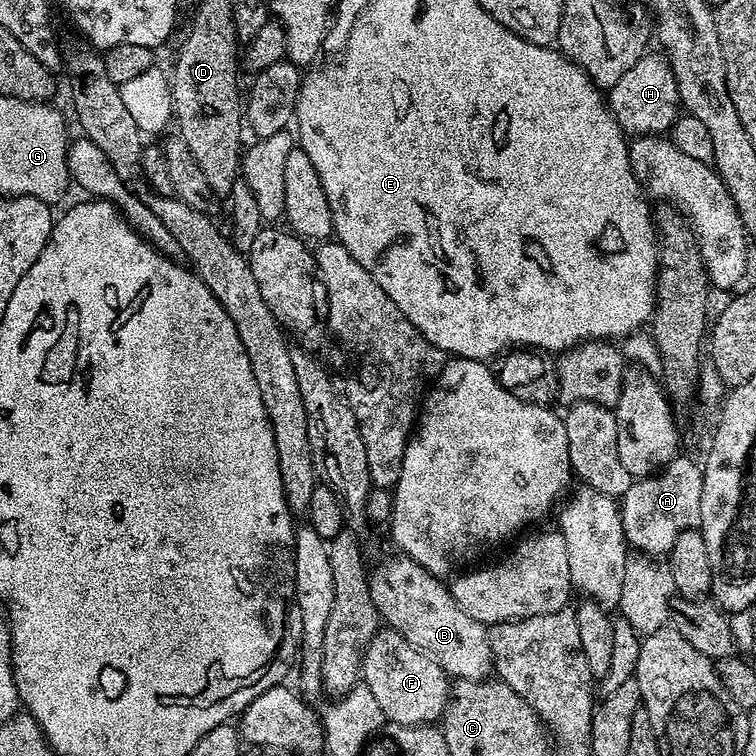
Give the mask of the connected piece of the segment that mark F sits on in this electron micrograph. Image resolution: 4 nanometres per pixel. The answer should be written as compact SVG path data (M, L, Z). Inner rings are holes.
M381 627L370 638L362 657L362 683L370 688L375 701L382 706L382 714L388 722L393 724L432 724L439 721L444 715L450 699L450 677L422 650L410 646L402 634L398 634L393 628Z

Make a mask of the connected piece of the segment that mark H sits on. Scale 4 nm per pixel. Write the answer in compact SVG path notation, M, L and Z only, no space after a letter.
M651 52L634 62L628 73L622 74L622 78L618 78L606 92L608 109L615 114L622 131L632 138L667 133L682 112L678 82L667 55Z

